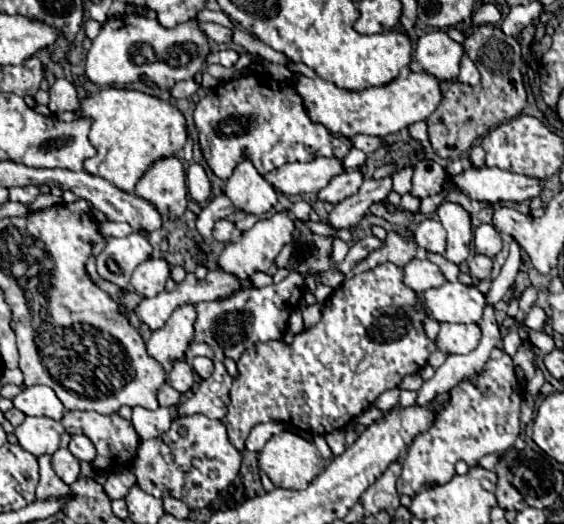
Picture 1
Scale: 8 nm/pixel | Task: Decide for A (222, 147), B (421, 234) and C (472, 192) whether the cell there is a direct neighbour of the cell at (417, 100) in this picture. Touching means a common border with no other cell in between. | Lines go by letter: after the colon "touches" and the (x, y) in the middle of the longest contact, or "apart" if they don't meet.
A: touches (315, 122)
B: apart
C: apart

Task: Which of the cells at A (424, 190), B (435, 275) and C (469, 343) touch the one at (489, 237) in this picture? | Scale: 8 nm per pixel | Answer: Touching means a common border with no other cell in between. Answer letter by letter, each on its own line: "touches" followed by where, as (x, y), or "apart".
A: apart
B: apart
C: apart

